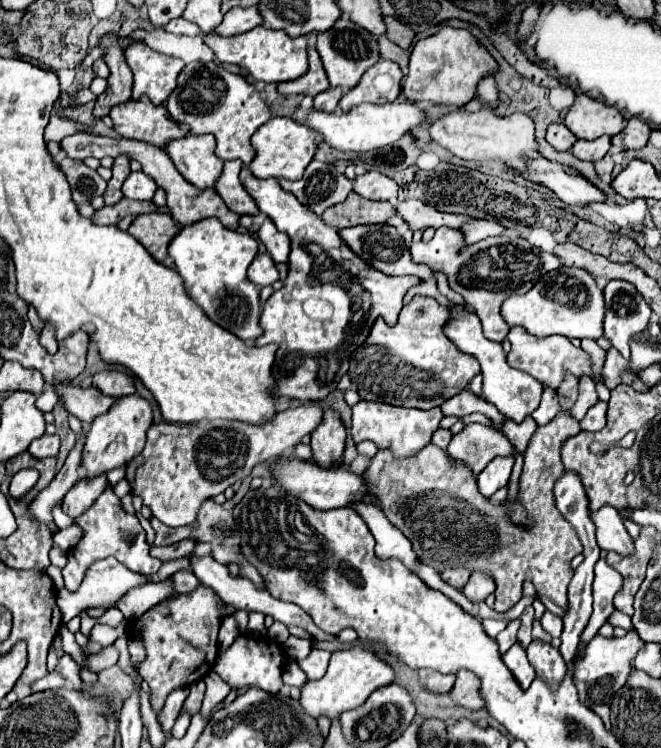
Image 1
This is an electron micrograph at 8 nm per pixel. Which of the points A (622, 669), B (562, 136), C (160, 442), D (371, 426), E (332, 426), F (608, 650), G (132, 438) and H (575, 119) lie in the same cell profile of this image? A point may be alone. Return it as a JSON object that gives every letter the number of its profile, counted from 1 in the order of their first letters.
{"A":1,"B":2,"C":3,"D":4,"E":5,"F":1,"G":6,"H":7}

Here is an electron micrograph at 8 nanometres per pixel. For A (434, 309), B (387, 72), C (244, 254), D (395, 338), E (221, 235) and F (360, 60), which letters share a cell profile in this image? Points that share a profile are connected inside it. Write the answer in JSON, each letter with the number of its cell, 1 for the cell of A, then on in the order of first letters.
{"A":1,"B":2,"C":3,"D":1,"E":3,"F":4}

